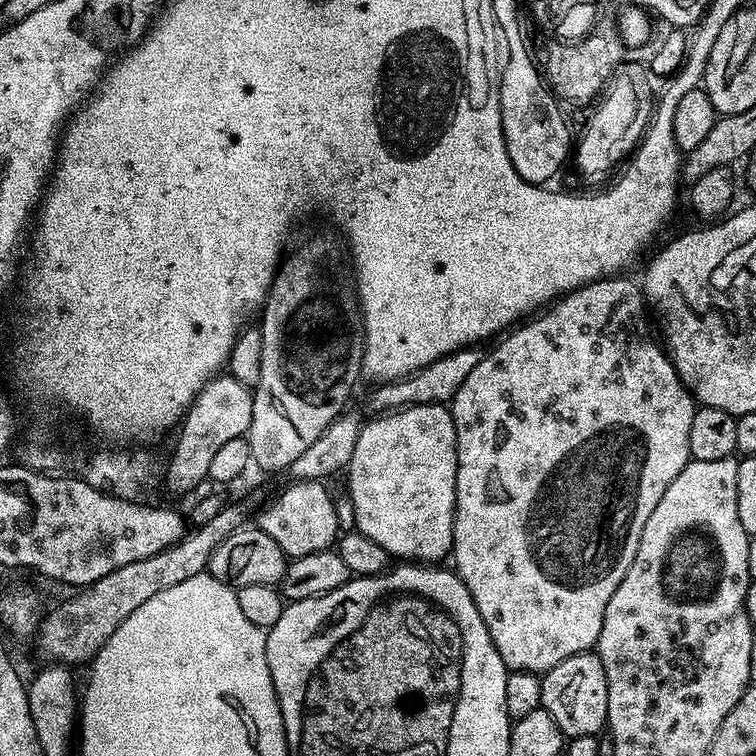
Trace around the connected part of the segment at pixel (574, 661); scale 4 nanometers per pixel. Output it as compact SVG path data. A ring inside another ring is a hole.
M595 651L579 652L566 662L558 662L546 673L543 673L542 702L545 708L558 722L560 731L565 737L594 736L599 737L608 723L608 687L606 686L606 670L602 670L602 662Z

